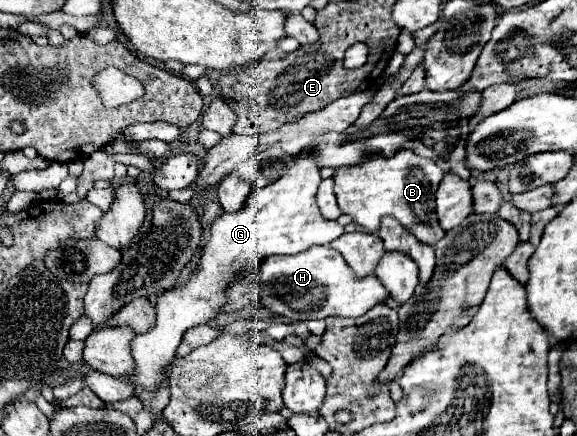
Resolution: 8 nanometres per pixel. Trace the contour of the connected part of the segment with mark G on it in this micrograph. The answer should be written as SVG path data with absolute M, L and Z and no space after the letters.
M300 154L294 156L292 160L292 168L278 178L276 182L272 182L270 186L264 186L260 190L254 190L248 200L244 202L244 206L238 212L224 212L220 214L212 224L210 224L210 238L208 242L202 246L200 252L200 260L196 264L196 272L178 288L166 290L156 298L156 322L154 326L144 332L144 334L136 334L132 338L132 356L134 356L134 372L130 376L124 376L134 392L136 388L144 388L148 392L156 392L160 388L160 384L164 382L168 368L172 366L172 360L176 358L176 348L180 346L180 340L184 336L184 332L188 328L200 326L200 324L208 324L210 320L214 320L218 316L218 312L222 310L222 306L228 302L226 290L244 274L256 274L256 268L260 268L260 264L268 258L268 256L290 256L290 254L300 254L304 250L308 250L314 244L326 246L332 240L336 240L338 236L344 234L344 226L340 226L338 222L330 222L324 220L320 216L320 210L316 206L316 190L322 182L320 178L320 168L316 166L318 158L314 154Z

